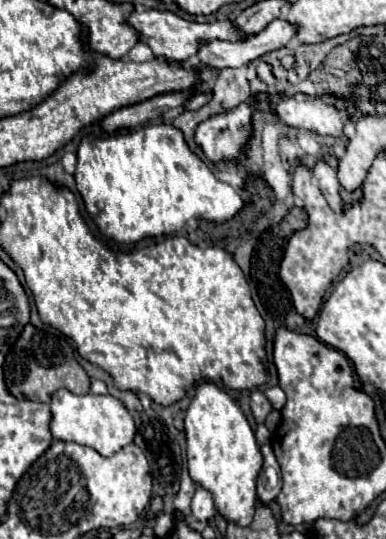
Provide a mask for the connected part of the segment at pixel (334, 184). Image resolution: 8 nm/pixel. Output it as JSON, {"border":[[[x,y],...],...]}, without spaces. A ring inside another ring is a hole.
{"border":[[[321,158],[321,160],[317,160],[315,166],[313,166],[313,174],[315,174],[315,178],[317,178],[317,182],[319,182],[319,188],[321,188],[323,196],[327,198],[327,202],[333,206],[333,210],[341,212],[341,206],[343,206],[343,200],[341,200],[341,196],[339,196],[341,184],[339,184],[339,180],[337,180],[337,176],[335,176],[335,170]]]}

